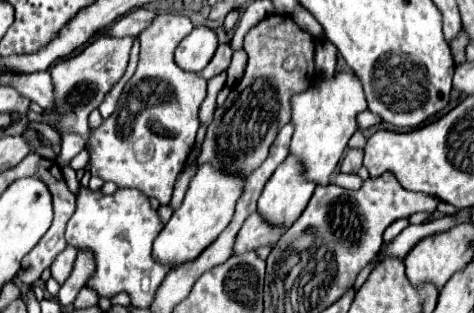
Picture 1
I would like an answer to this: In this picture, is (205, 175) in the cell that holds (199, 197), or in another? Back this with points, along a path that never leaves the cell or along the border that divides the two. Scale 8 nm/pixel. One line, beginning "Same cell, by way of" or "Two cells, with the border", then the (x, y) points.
Same cell, by way of (200, 186)

